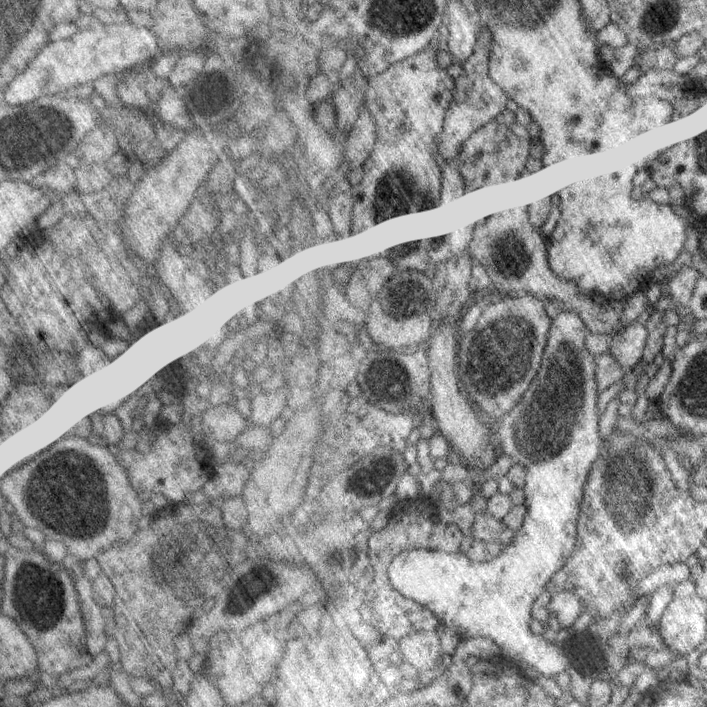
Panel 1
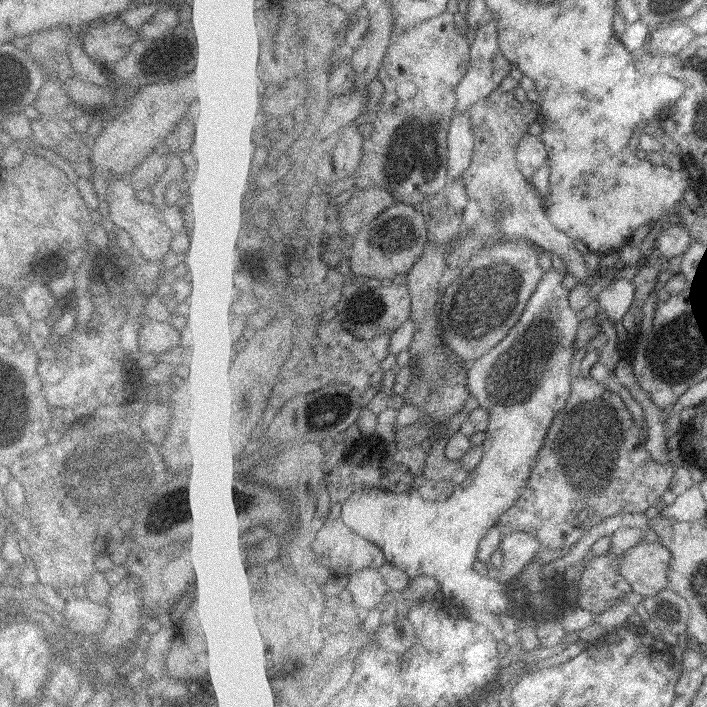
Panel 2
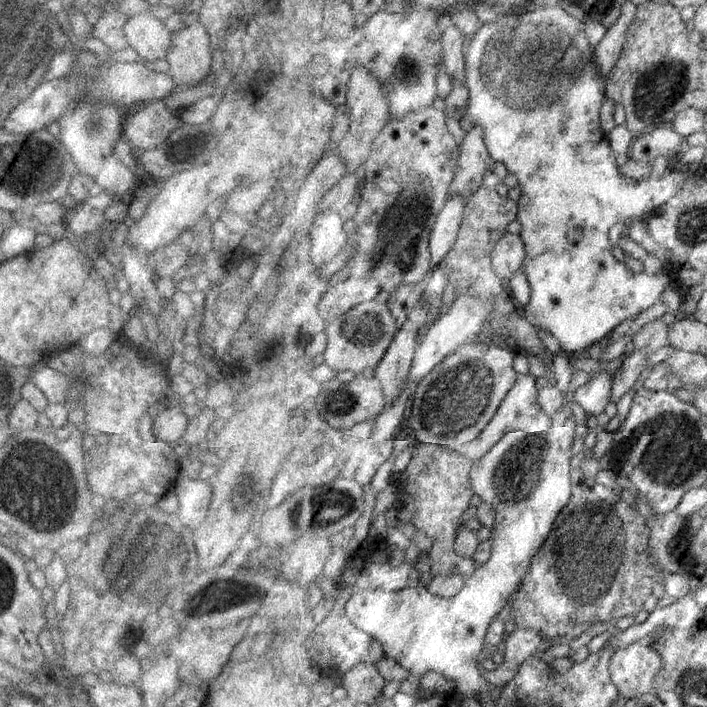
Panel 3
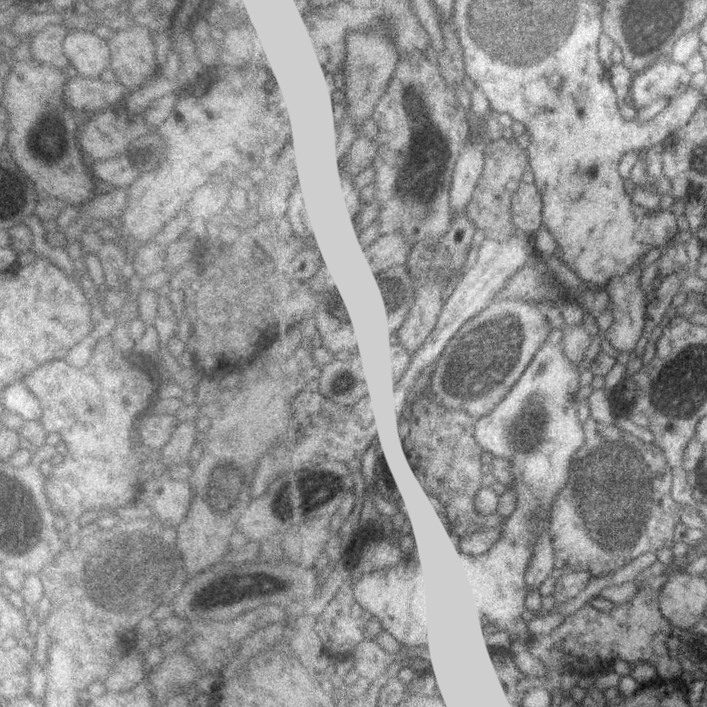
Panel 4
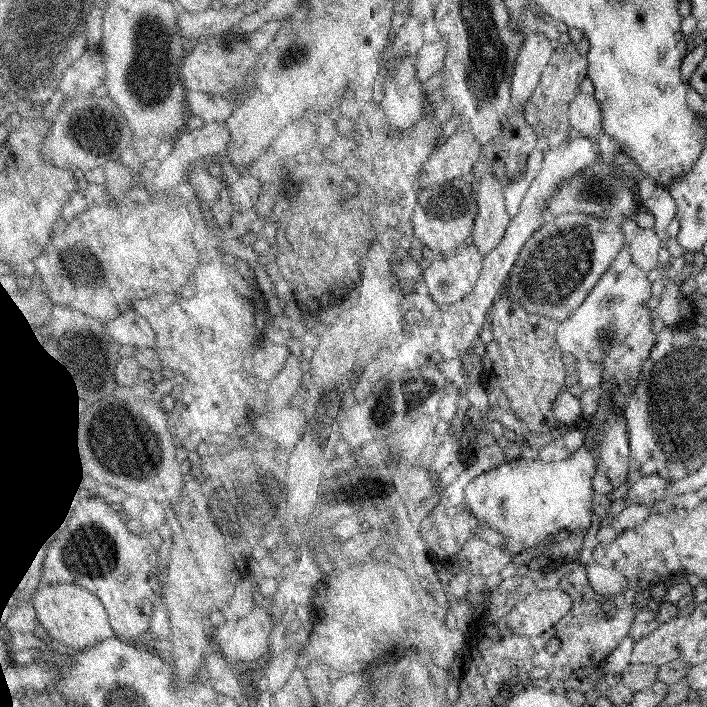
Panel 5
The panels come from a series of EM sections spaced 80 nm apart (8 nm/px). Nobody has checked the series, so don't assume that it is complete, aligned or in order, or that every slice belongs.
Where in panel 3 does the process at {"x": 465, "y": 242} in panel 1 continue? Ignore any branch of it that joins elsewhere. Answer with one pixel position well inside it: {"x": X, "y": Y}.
{"x": 448, "y": 229}

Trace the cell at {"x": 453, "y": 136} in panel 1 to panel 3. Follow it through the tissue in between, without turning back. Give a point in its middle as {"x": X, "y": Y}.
{"x": 475, "y": 160}

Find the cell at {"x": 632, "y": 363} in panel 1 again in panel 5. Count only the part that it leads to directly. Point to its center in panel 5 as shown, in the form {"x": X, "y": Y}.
{"x": 697, "y": 195}

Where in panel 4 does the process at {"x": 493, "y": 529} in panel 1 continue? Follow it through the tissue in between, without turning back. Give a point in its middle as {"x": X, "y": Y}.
{"x": 441, "y": 454}

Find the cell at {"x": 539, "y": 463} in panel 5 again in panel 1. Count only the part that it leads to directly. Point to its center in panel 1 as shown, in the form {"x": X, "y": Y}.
{"x": 555, "y": 431}

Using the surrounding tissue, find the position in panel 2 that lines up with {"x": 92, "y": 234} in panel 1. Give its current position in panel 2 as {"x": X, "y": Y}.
{"x": 50, "y": 182}

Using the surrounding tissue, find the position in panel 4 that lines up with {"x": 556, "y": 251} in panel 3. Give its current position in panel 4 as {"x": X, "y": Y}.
{"x": 572, "y": 197}

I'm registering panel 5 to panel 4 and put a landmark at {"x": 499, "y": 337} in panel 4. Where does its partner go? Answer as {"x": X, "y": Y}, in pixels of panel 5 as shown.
{"x": 569, "y": 246}

